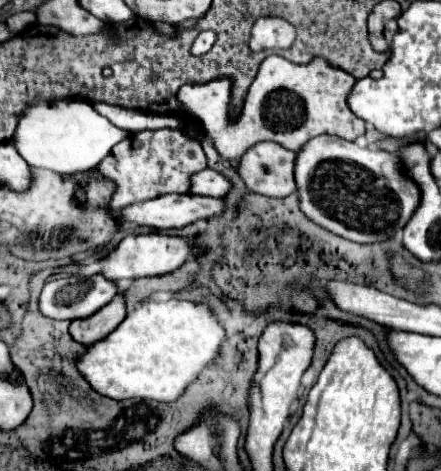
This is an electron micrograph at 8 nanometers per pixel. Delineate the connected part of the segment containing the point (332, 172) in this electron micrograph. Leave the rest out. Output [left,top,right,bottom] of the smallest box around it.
[294,135,418,243]

